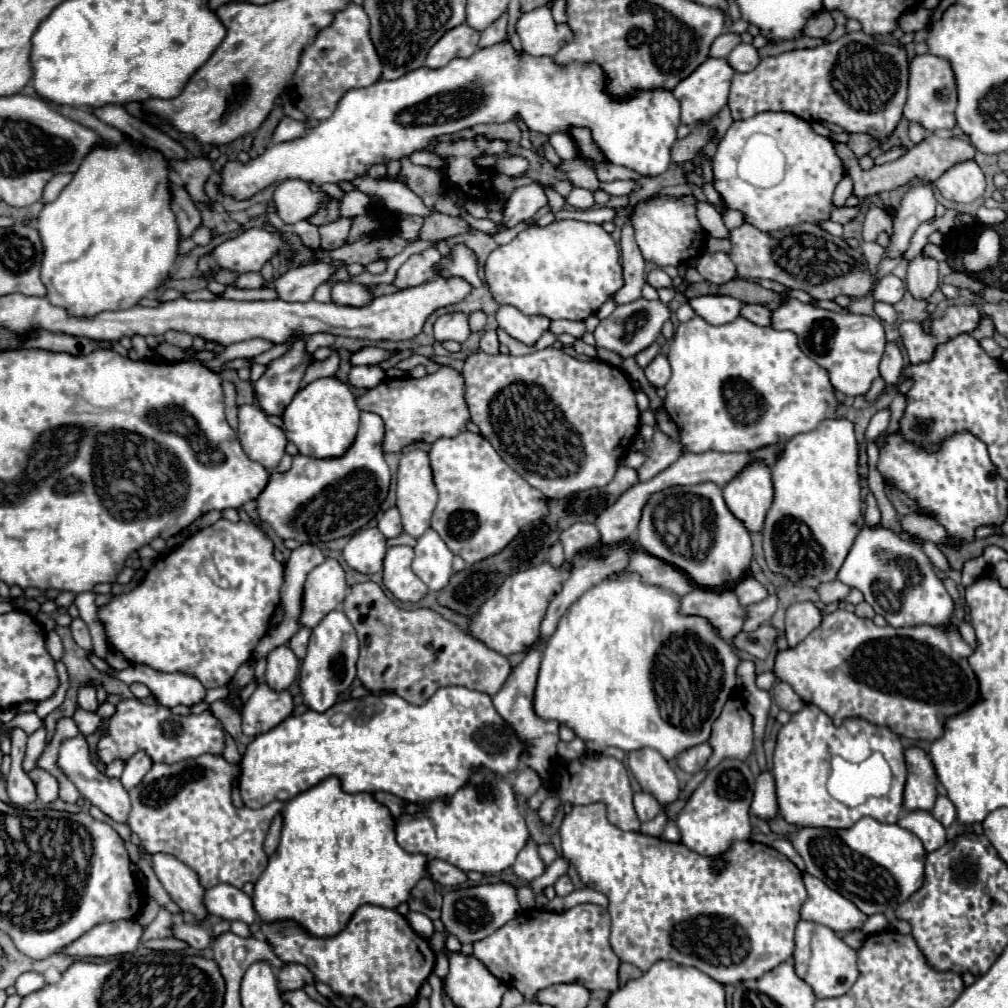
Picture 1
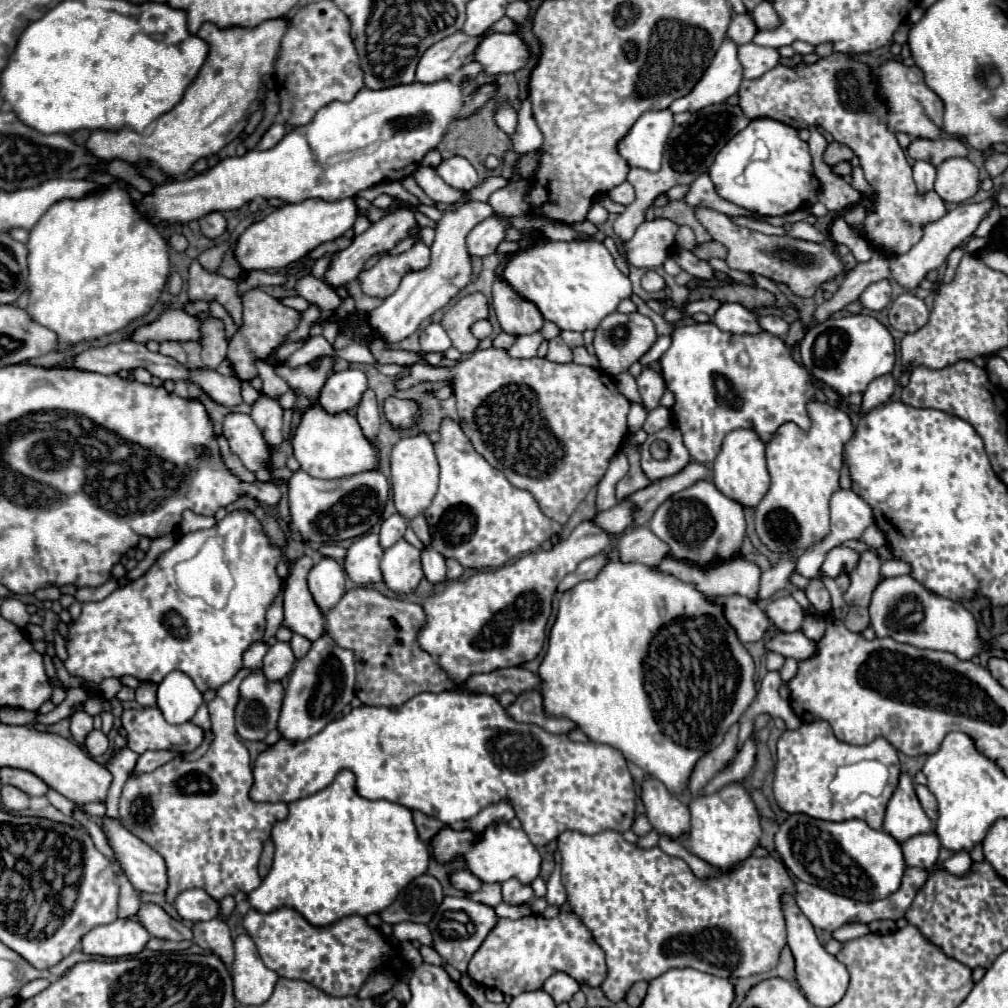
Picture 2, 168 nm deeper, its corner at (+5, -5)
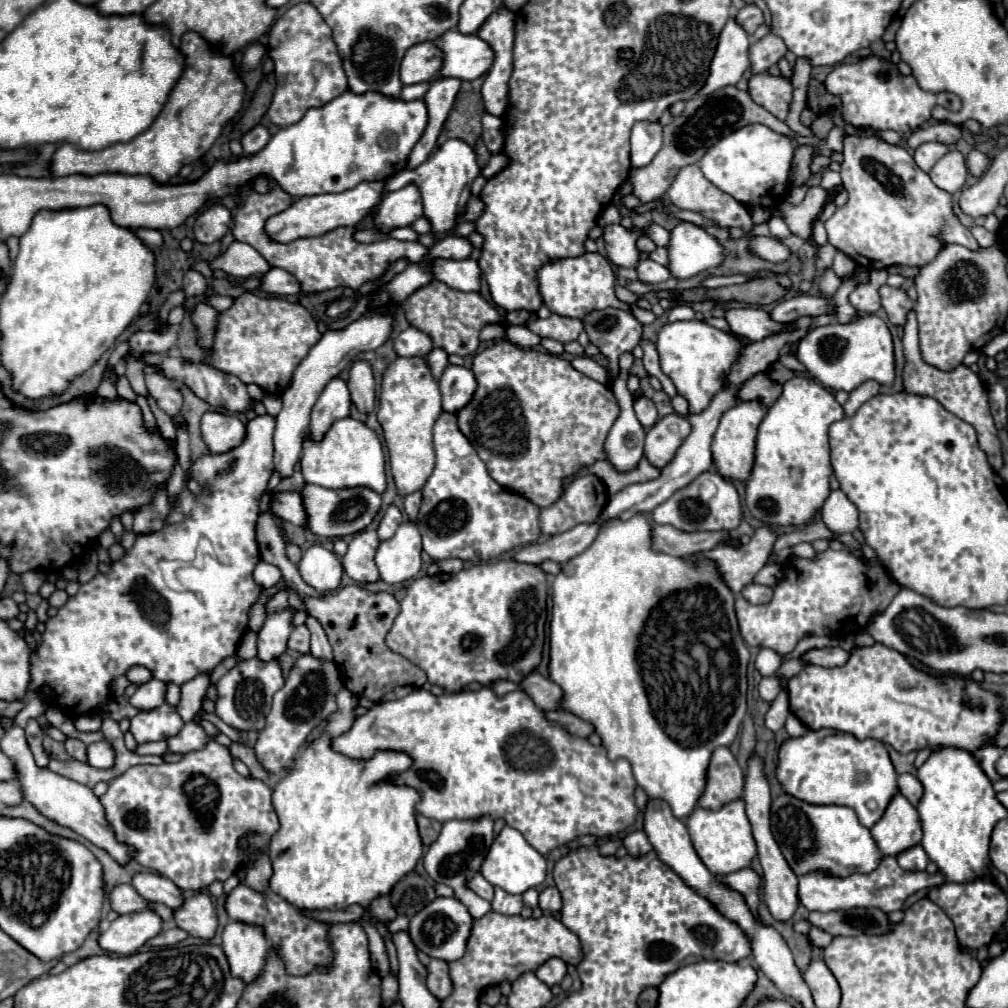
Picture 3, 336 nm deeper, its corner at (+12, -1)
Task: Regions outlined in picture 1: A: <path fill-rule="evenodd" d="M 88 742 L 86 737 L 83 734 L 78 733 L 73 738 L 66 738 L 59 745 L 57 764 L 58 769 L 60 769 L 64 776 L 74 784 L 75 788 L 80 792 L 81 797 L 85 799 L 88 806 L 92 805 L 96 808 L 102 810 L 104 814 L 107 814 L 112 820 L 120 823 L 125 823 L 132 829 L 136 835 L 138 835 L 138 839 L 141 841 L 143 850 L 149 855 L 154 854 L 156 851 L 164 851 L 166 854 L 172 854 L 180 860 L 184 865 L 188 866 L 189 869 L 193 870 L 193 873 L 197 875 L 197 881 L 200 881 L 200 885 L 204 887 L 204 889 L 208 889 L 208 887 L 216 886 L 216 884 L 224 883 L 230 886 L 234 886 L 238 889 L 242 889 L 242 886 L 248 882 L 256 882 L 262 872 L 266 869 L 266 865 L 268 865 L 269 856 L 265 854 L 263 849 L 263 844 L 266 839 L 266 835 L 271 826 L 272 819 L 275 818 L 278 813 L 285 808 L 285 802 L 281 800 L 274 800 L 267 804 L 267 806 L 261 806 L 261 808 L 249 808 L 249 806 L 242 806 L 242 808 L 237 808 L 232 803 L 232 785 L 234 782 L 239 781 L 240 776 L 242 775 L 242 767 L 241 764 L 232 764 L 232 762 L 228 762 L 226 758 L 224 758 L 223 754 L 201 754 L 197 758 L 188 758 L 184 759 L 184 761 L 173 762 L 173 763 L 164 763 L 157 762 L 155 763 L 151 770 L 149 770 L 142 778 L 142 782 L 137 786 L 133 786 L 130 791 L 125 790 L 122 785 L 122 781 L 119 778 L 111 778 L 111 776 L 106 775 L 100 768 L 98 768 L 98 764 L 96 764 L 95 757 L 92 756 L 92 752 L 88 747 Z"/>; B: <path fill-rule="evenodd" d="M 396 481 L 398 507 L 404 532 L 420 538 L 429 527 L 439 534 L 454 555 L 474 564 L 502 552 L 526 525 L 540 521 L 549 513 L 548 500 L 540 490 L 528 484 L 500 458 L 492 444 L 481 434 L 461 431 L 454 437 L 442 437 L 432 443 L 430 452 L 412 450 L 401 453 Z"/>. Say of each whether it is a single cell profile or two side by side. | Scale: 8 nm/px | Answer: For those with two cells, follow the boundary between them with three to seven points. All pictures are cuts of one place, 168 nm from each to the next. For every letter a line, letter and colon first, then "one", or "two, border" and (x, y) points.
A: two, border (129, 791), (130, 808), (125, 823)
B: two, border (429, 453), (432, 477), (438, 495), (435, 507), (431, 513), (431, 526)

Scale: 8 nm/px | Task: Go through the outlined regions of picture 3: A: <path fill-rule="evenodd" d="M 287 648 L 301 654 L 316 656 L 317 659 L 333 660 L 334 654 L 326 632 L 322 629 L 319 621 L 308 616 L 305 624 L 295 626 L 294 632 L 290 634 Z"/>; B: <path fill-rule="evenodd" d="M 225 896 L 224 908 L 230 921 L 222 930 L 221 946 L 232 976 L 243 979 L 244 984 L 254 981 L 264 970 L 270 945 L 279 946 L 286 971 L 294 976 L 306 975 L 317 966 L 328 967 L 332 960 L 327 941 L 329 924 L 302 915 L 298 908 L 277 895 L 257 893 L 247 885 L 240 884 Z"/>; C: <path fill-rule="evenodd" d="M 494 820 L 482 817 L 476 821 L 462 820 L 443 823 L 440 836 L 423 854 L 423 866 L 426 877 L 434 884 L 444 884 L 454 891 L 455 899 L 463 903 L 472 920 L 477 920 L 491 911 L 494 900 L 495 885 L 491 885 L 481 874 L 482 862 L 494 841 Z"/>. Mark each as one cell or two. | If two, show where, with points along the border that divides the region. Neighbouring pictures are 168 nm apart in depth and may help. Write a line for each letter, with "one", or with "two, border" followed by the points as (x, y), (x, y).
A: two, border (305, 624), (310, 634), (310, 651)
B: two, border (230, 921), (232, 919), (259, 924), (263, 928), (263, 933), (270, 944)
C: two, border (480, 872), (467, 884), (471, 890), (490, 902)

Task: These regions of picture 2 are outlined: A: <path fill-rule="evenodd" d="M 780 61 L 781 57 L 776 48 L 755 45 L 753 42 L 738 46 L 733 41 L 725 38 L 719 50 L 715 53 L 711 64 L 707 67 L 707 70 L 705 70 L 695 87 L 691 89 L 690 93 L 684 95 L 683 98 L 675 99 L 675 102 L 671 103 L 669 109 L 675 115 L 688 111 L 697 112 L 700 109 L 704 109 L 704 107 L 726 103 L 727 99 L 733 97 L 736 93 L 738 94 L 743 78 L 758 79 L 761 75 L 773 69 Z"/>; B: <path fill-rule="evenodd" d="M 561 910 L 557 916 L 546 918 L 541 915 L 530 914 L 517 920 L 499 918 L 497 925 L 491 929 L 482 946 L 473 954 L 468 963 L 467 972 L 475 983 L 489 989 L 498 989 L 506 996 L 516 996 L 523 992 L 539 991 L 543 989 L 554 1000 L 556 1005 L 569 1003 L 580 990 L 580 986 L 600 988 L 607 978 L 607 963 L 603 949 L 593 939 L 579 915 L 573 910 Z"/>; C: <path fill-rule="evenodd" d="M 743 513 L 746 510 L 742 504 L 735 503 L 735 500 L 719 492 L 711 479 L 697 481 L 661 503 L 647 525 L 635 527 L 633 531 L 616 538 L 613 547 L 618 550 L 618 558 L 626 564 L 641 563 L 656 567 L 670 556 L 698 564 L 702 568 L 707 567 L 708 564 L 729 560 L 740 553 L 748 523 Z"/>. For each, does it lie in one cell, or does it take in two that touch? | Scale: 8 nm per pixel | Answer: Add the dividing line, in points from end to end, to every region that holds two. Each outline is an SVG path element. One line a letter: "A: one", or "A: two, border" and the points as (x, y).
A: two, border (738, 46), (736, 57), (744, 77)
B: two, border (579, 986), (566, 972), (560, 971), (555, 972), (542, 987)
C: two, border (647, 525), (669, 547), (670, 555)

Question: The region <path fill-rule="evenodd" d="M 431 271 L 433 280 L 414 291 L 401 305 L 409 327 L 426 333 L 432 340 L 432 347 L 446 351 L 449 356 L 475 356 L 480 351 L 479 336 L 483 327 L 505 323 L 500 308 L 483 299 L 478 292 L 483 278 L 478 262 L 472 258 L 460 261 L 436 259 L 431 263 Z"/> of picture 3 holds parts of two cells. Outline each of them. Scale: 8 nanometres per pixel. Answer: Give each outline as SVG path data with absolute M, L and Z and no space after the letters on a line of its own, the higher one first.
M472 258L460 261L436 259L431 263L431 271L433 279L463 292L478 292L483 278L478 262Z
M433 279L425 287L414 291L402 303L401 310L409 327L426 333L432 340L433 348L440 348L449 356L455 354L463 358L467 355L475 356L480 351L479 336L485 325L505 323L500 308L483 299L479 292L457 291L438 279Z

